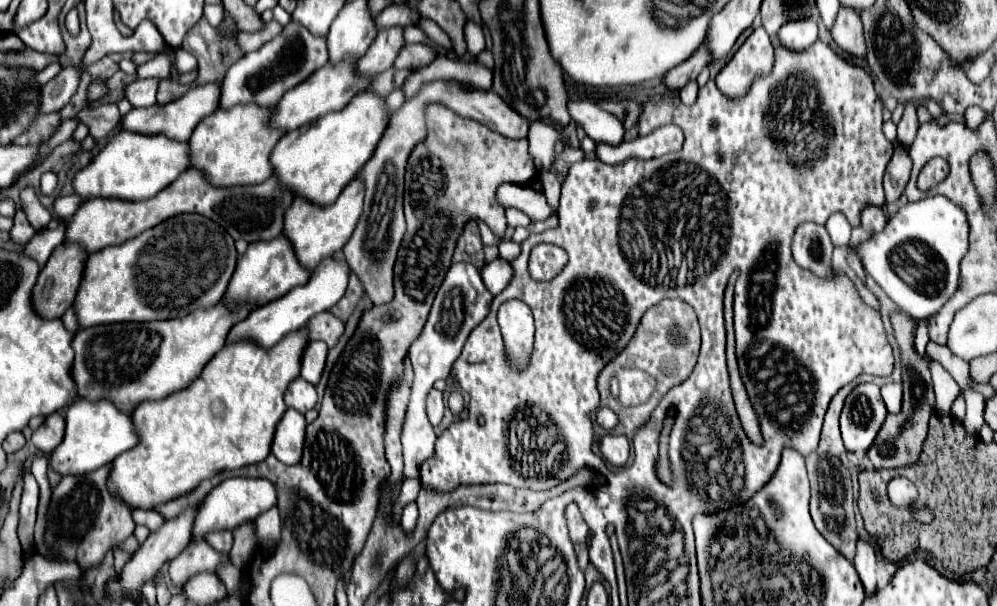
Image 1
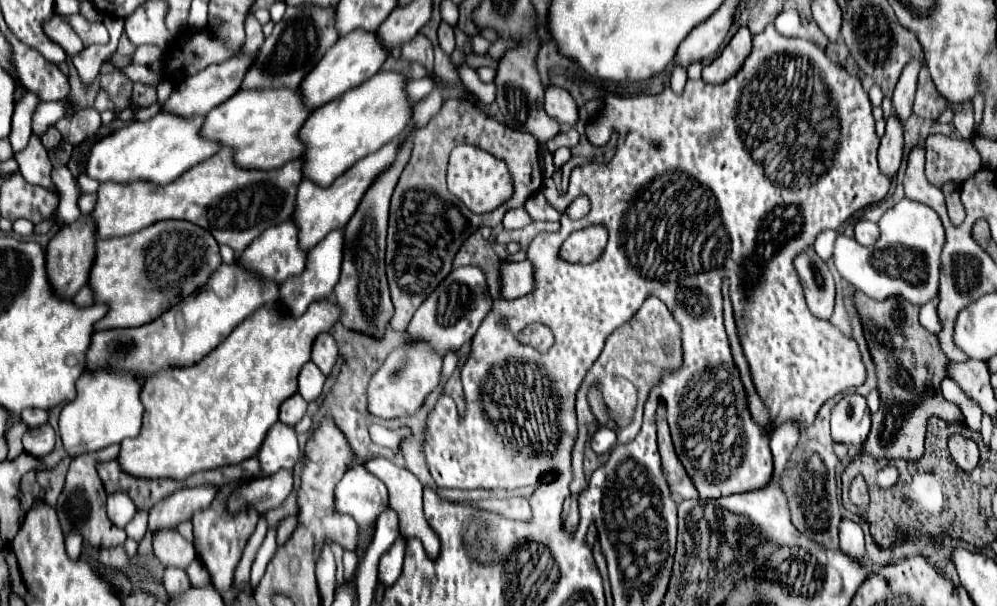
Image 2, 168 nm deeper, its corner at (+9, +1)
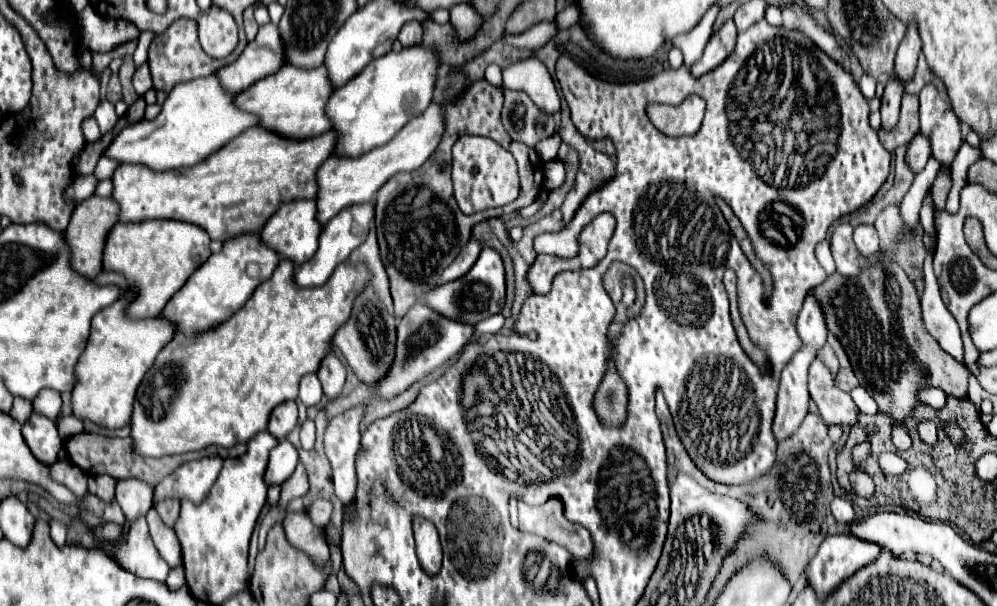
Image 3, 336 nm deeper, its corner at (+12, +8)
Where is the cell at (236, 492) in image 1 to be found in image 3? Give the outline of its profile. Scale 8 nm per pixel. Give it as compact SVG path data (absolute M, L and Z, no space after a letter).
M280 440L278 448L270 452L270 462L264 474L264 480L268 486L272 484L282 484L284 480L290 478L298 464L298 452L288 440Z

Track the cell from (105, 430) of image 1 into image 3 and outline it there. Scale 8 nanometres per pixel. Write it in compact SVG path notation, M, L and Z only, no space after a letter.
M130 292L104 308L92 320L90 342L76 364L76 384L72 388L72 414L82 422L92 422L96 426L118 430L130 424L132 404L136 388L144 374L154 364L158 352L172 340L174 326L162 318L148 320L128 320L124 310L130 300Z

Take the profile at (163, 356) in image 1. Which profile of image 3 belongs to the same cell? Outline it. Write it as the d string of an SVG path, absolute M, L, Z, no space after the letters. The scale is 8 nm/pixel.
M242 234L238 238L232 238L224 242L224 248L218 254L212 254L170 298L160 318L172 322L176 326L176 332L186 332L188 336L216 328L246 304L254 290L274 274L278 262L280 256L264 246L258 234Z

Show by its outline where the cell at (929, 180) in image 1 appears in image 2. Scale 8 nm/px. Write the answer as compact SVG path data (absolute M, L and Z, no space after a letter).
M929 135L925 139L925 177L929 183L943 187L947 181L963 183L981 167L981 157L971 141L945 135Z

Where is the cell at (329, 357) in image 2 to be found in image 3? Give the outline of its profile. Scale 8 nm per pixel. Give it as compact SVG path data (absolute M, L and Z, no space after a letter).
M330 348L326 352L326 356L324 356L316 374L322 382L322 388L324 388L324 394L328 396L328 400L334 400L340 394L340 390L344 386L344 380L346 380L346 368L340 362L336 350Z

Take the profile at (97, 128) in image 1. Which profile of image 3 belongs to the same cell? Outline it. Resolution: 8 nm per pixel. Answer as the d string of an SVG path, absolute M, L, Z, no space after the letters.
M88 116L88 118L84 120L84 124L82 124L82 132L84 132L84 136L86 136L88 142L94 142L94 140L100 138L100 128L98 128L94 116Z

